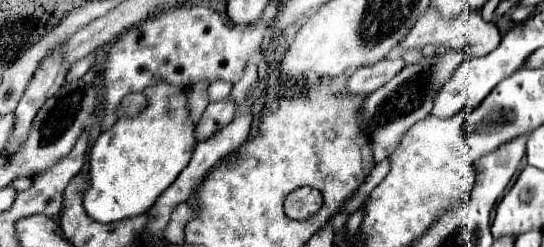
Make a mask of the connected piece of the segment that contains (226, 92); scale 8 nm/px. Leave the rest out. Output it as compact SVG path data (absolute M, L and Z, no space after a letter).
M214 82L208 86L208 98L210 102L212 100L230 100L230 90L232 90L232 84L228 82Z

